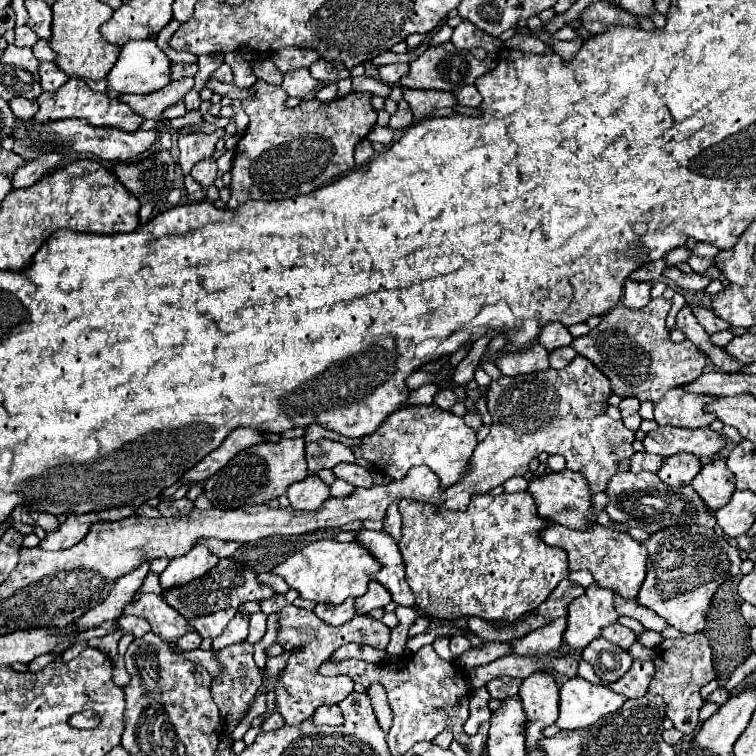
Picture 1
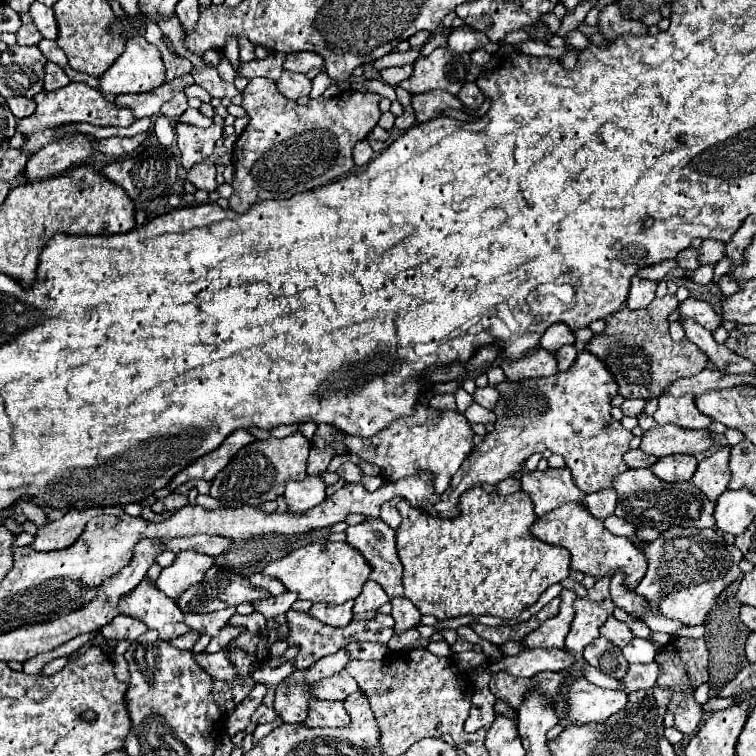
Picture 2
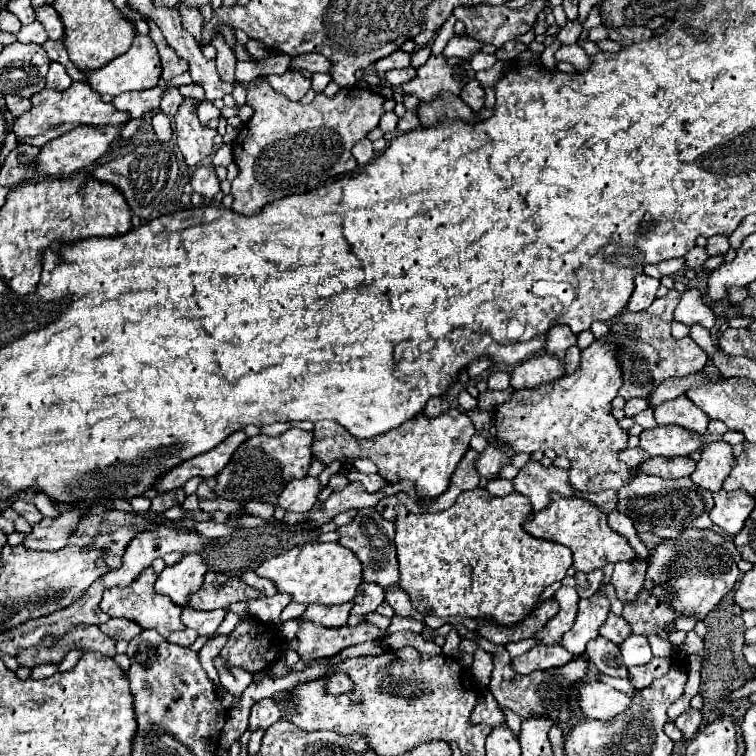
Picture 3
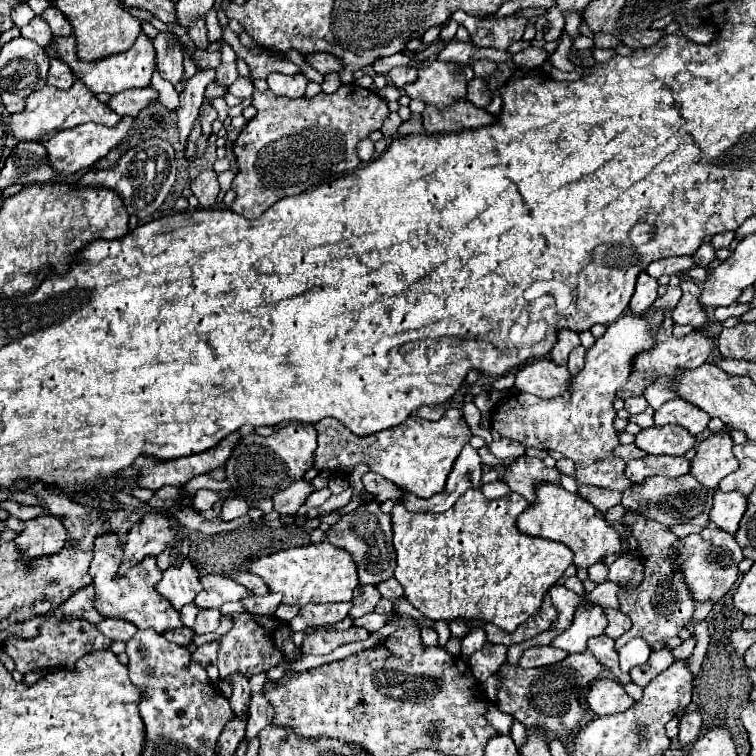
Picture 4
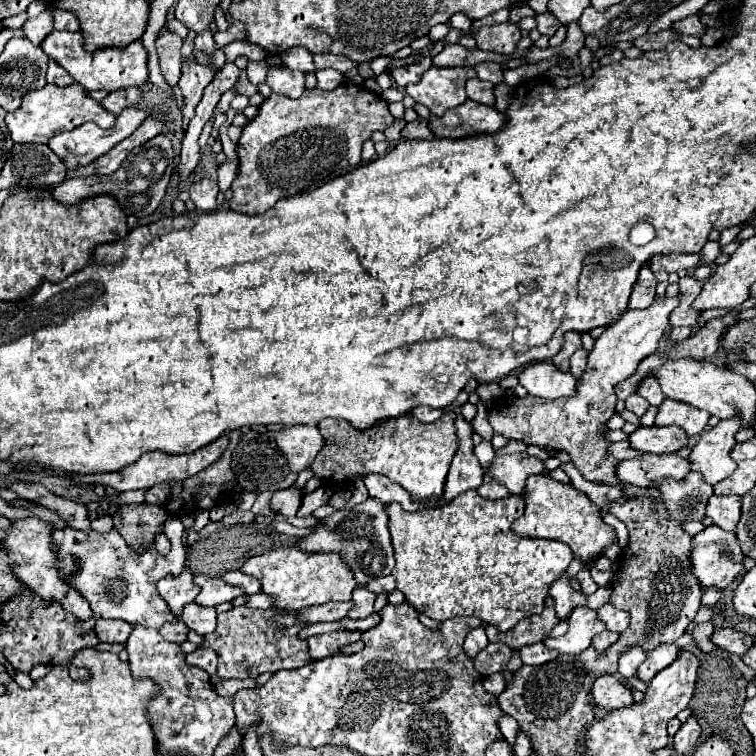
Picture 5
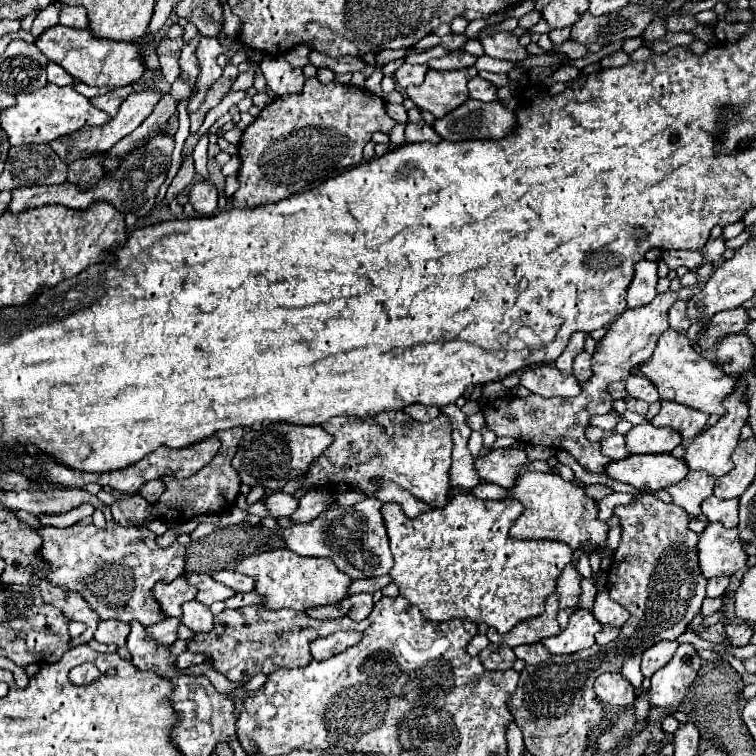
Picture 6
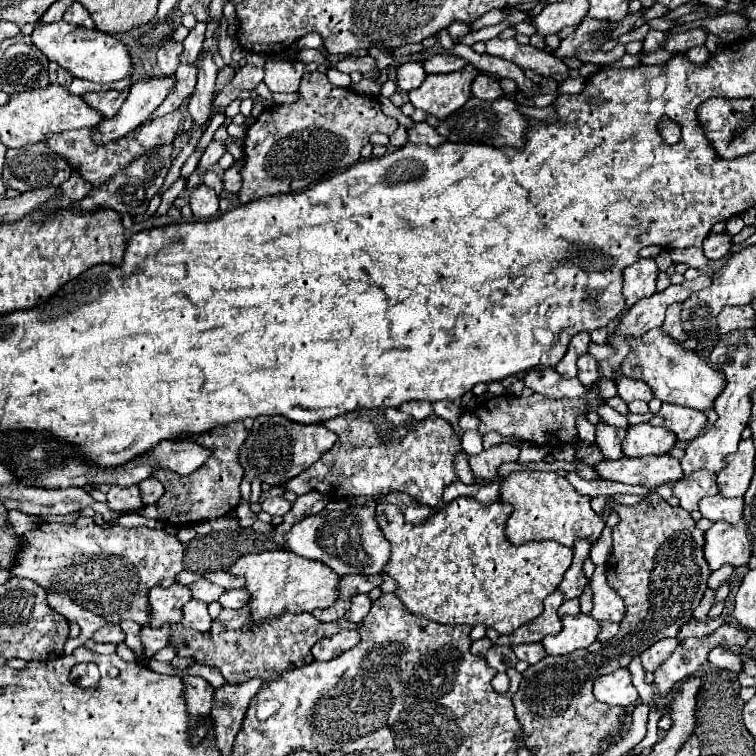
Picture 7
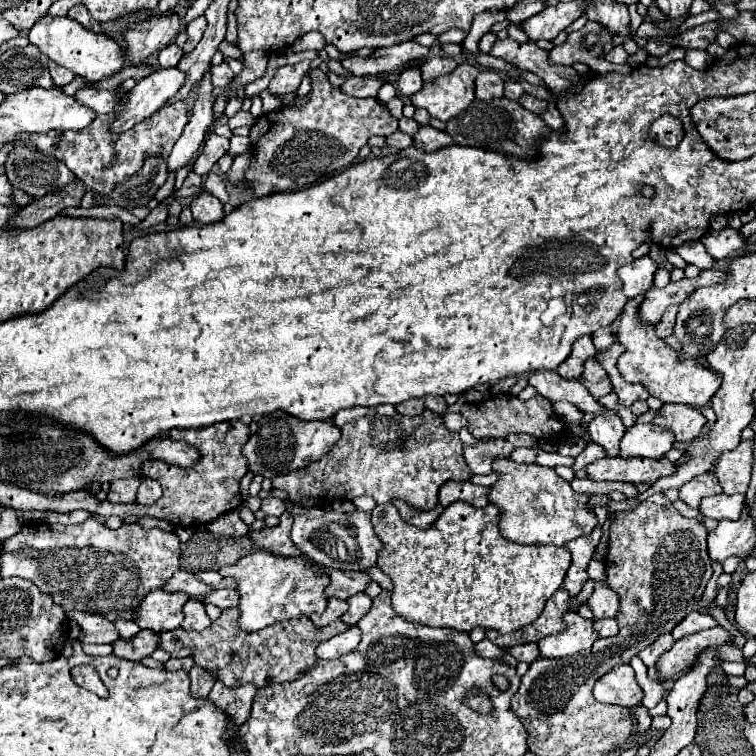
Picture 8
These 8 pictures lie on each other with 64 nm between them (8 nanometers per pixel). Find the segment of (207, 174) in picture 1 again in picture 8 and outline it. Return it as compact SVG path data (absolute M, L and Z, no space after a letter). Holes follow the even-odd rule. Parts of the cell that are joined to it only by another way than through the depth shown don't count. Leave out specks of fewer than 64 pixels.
M200 192L192 204L190 204L190 210L192 210L192 216L194 216L194 222L206 226L206 224L214 224L214 222L220 222L224 218L224 210L222 210L222 202L208 194L208 192Z

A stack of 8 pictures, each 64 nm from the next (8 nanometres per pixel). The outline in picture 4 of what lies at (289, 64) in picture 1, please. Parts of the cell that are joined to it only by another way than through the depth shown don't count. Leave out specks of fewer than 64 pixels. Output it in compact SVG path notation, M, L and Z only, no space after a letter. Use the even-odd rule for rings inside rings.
M310 54L310 56L306 56L306 60L308 60L320 74L340 72L340 70L342 70L342 60L338 60L336 56L330 56L330 54Z

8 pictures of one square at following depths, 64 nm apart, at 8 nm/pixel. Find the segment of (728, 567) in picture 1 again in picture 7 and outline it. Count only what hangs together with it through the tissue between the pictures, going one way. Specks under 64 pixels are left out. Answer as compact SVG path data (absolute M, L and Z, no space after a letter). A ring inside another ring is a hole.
M720 520L710 530L706 530L704 554L712 572L722 564L746 564L752 556L750 548L752 542L746 532L746 520L742 520L740 524L726 524L724 520Z

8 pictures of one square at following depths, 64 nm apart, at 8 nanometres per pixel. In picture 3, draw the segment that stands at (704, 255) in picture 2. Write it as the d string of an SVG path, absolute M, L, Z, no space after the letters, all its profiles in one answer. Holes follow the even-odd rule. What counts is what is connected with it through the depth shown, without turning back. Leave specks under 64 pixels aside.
M718 234L718 236L708 238L708 246L706 246L706 250L708 250L708 254L710 254L710 256L716 256L716 254L726 254L726 252L728 252L728 248L730 248L728 236Z

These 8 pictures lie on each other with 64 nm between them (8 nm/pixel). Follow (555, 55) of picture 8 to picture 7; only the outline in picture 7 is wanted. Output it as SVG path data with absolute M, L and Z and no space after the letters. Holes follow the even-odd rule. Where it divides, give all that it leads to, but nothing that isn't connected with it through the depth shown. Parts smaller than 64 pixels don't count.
M642 12L628 14L618 24L610 24L610 22L602 22L602 20L592 20L592 18L586 16L580 22L580 26L576 28L576 32L562 40L562 44L554 50L554 56L560 58L560 60L564 60L564 58L576 58L578 52L600 50L600 46L604 42L616 40L620 34L630 32L630 30L642 26L642 24L644 24Z

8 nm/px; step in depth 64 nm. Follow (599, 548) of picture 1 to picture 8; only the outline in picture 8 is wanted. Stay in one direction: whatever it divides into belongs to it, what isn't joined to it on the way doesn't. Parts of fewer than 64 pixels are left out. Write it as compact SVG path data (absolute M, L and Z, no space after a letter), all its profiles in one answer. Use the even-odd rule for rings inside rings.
M498 458L492 464L498 480L490 486L488 502L500 508L500 532L518 544L566 546L578 536L586 536L596 526L594 512L588 510L588 496L572 490L554 468L538 464L518 464L512 458Z

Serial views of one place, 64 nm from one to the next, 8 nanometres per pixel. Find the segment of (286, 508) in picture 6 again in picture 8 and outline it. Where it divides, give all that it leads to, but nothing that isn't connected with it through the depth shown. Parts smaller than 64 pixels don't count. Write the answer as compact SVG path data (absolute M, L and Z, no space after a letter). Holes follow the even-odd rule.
M264 498L260 510L262 510L266 516L282 516L286 508L284 508L284 502L282 502L280 498Z

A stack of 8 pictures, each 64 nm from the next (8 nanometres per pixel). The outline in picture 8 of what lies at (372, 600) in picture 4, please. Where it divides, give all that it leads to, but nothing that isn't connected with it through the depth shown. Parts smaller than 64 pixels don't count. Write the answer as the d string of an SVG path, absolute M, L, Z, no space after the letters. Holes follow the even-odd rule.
M364 592L354 594L352 598L348 598L348 612L342 614L340 620L342 620L344 624L348 624L348 626L356 626L358 620L360 620L362 616L366 616L366 612L370 610L370 604L372 604L372 598L366 596Z

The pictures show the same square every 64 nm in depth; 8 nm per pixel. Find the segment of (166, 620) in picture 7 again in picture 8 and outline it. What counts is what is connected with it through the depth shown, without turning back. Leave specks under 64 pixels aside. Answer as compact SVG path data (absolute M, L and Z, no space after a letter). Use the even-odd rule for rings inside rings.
M162 590L150 592L142 604L134 610L134 622L140 628L148 628L152 632L166 632L166 630L176 630L182 620L182 606L188 600L186 594L168 594Z

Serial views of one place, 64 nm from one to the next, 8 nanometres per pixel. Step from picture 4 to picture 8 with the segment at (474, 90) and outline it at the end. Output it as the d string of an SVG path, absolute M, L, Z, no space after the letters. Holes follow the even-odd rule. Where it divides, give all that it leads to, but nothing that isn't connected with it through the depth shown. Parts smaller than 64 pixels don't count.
M482 70L476 78L476 98L494 100L504 96L504 78L496 70Z

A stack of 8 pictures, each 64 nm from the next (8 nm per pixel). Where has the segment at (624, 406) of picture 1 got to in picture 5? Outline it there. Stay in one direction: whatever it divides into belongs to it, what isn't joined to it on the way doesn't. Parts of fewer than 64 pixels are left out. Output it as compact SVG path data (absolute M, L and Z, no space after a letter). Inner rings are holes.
M632 394L632 396L626 400L626 410L634 412L636 416L642 416L642 414L648 410L648 406L650 406L650 404L646 404L646 400L644 400L642 396L638 396L638 394Z

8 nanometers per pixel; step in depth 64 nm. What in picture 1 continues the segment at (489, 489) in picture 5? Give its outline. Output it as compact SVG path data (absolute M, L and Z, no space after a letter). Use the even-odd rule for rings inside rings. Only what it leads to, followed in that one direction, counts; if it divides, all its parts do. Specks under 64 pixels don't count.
M518 476L518 478L510 478L506 484L504 484L504 492L522 492L528 488L528 480Z

